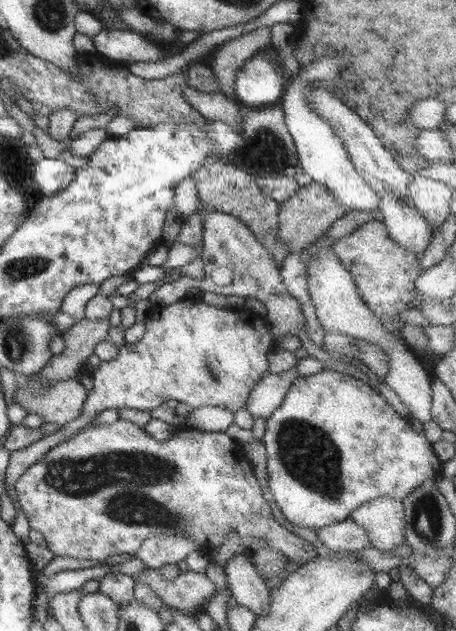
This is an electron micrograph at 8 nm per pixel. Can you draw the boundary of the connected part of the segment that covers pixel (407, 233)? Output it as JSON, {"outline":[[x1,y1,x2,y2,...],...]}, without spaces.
{"outline":[[386,193,379,195,384,224,393,242,409,252,423,254,432,238,432,228,426,218,414,207,409,207,402,199]]}

